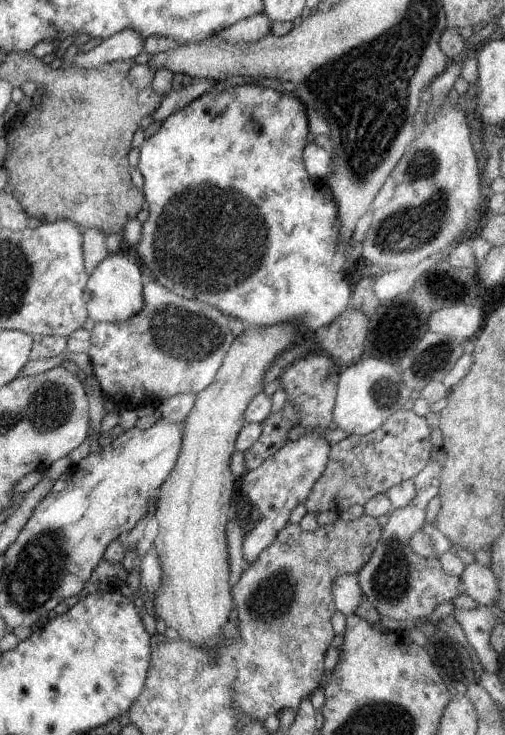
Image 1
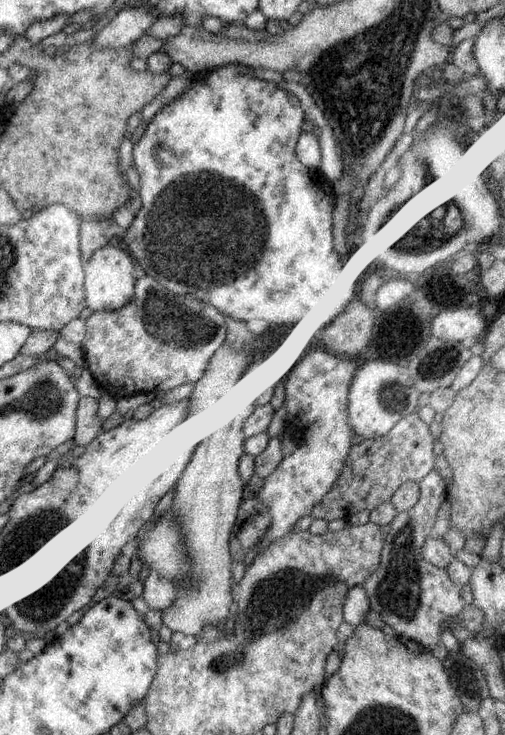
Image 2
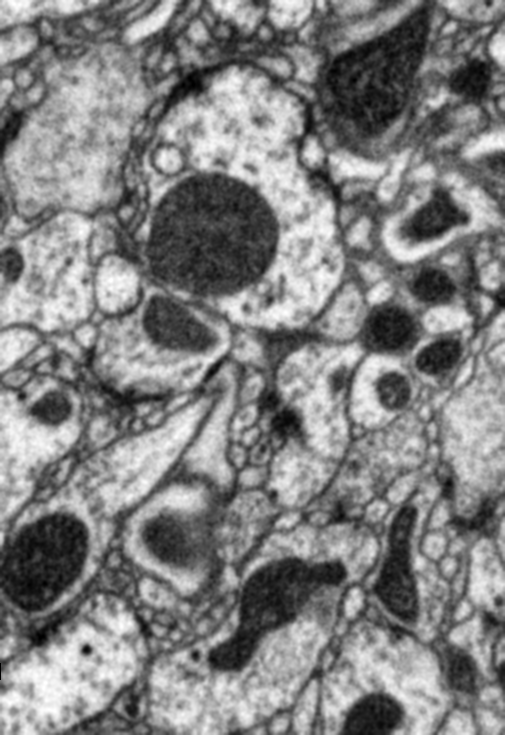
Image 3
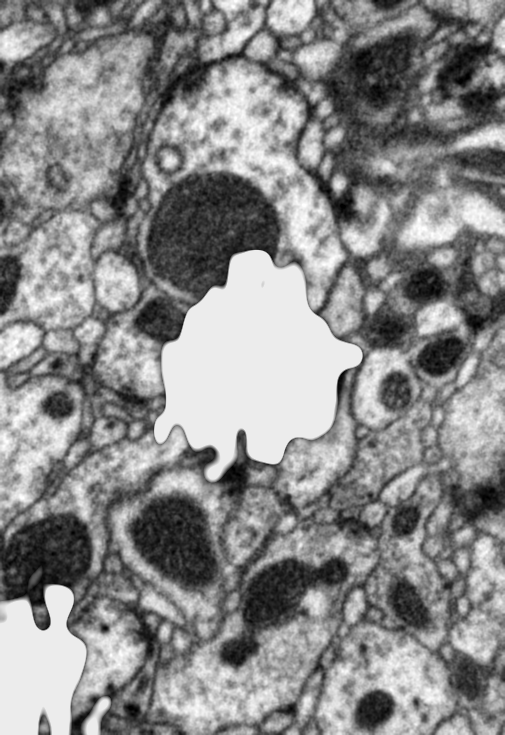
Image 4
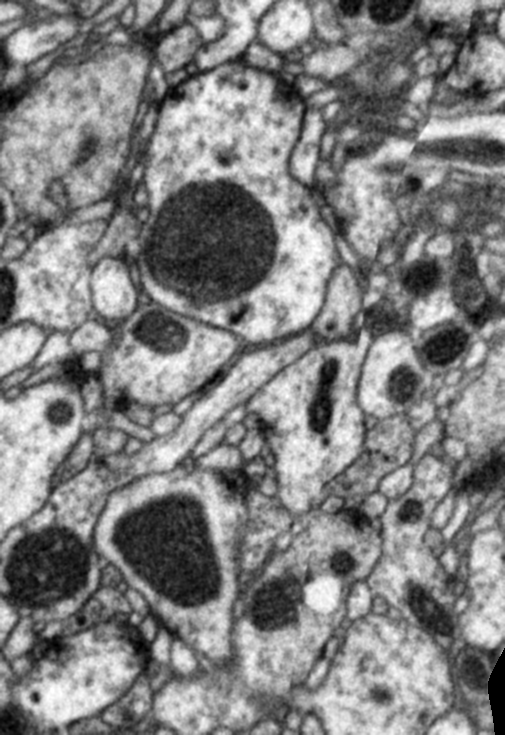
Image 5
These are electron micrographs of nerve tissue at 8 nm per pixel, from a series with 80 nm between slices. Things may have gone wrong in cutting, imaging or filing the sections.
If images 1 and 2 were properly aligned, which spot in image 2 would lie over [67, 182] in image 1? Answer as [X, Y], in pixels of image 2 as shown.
[59, 173]

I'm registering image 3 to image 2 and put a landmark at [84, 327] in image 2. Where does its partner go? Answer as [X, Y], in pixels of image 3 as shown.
[91, 335]

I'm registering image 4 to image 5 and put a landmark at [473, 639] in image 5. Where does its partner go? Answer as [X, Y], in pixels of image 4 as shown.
[470, 648]

